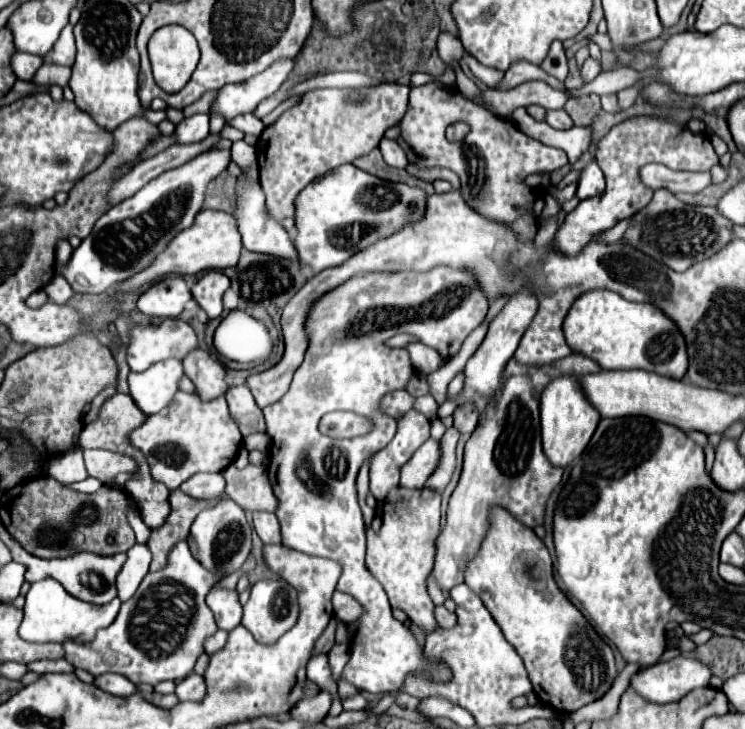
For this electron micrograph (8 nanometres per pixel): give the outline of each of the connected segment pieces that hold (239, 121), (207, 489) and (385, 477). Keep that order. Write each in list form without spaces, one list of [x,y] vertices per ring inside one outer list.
[[[251,113],[237,115],[237,119],[233,119],[233,123],[225,123],[225,125],[241,129],[243,133],[253,133],[253,135],[261,135],[261,131],[265,129],[265,125],[257,117],[253,117]]]
[[[197,473],[181,485],[181,491],[193,499],[217,499],[225,493],[225,479],[221,473]]]
[[[409,411],[397,427],[393,441],[369,461],[369,489],[377,501],[399,485],[399,471],[411,455],[429,439],[429,419],[419,411]]]

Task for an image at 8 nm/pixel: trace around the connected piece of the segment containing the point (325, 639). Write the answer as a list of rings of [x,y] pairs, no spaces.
[[[332,618],[323,634],[316,641],[311,657],[325,653],[327,654],[335,644],[335,633],[337,628],[337,621]]]

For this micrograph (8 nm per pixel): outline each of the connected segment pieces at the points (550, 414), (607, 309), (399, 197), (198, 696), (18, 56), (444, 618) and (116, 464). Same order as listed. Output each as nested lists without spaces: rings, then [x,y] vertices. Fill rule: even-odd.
[[[565,375],[553,379],[543,395],[541,395],[541,437],[543,437],[543,451],[553,467],[567,467],[571,461],[575,461],[583,449],[587,447],[597,423],[599,413],[591,407],[591,403],[585,399],[585,393],[577,385],[575,375]]]
[[[587,291],[573,303],[563,331],[571,351],[597,361],[601,369],[643,369],[673,379],[687,373],[685,339],[655,305],[631,303],[613,291]]]
[[[339,165],[331,173],[309,183],[295,199],[295,249],[299,261],[315,273],[341,265],[357,249],[365,249],[379,239],[393,235],[401,225],[421,219],[425,213],[425,193],[403,183],[383,181],[355,165]]]
[[[191,673],[189,677],[185,677],[183,681],[177,683],[175,693],[181,701],[201,701],[201,699],[205,699],[205,691],[207,691],[205,679],[197,673]]]
[[[15,53],[13,59],[11,59],[15,75],[19,79],[23,79],[23,81],[31,81],[31,77],[33,77],[42,64],[42,58],[35,55],[27,55],[27,53]]]
[[[437,605],[435,607],[435,619],[437,619],[437,623],[441,625],[441,627],[453,627],[455,623],[457,623],[457,617],[455,617],[455,613],[449,613],[443,605]]]
[[[85,449],[85,465],[89,475],[97,477],[101,483],[115,479],[119,473],[133,473],[137,463],[127,455],[117,455],[103,449]]]

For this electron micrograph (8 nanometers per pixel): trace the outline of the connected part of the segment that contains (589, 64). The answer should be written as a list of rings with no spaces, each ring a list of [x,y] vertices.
[[[587,59],[585,65],[581,67],[581,77],[583,77],[583,81],[589,83],[589,81],[593,81],[597,75],[599,75],[599,63],[597,63],[595,59]]]

